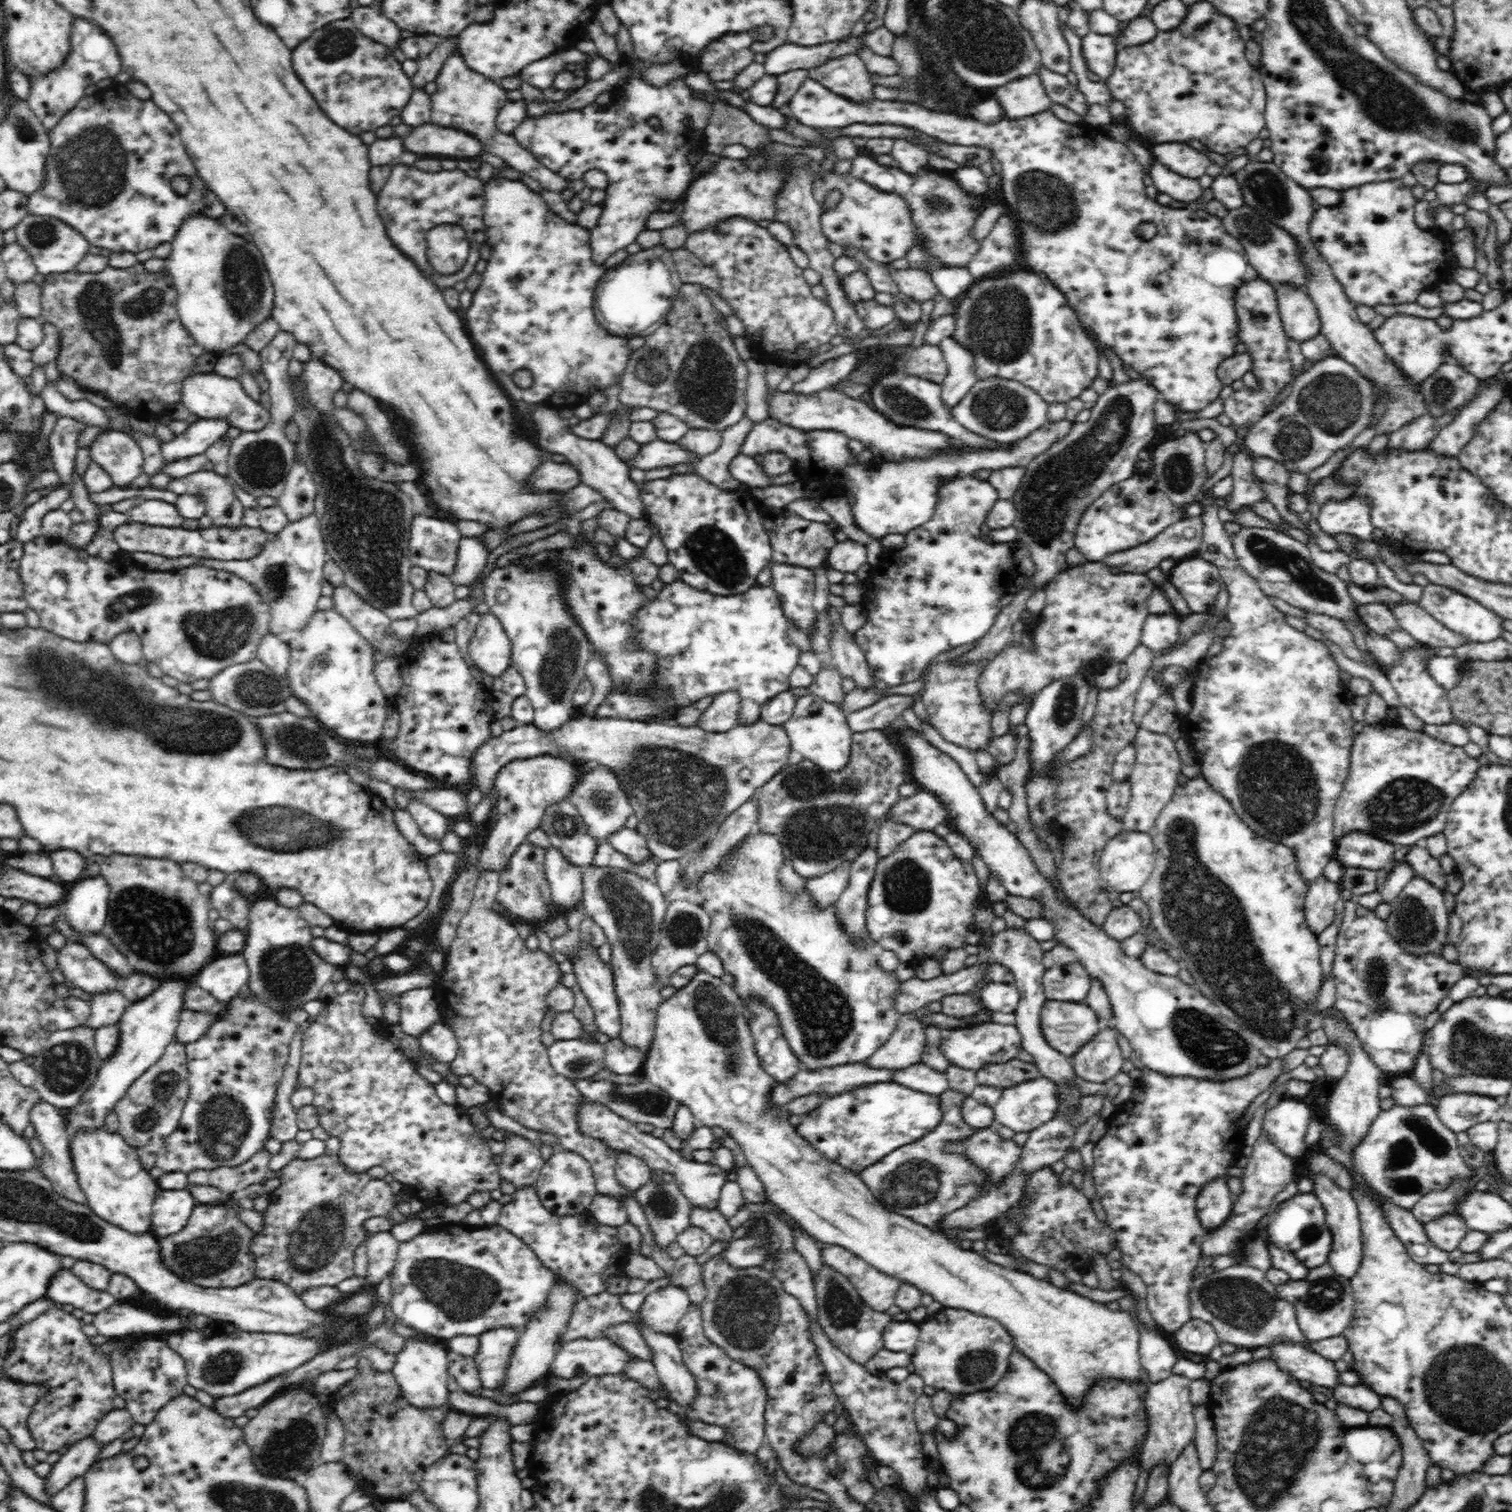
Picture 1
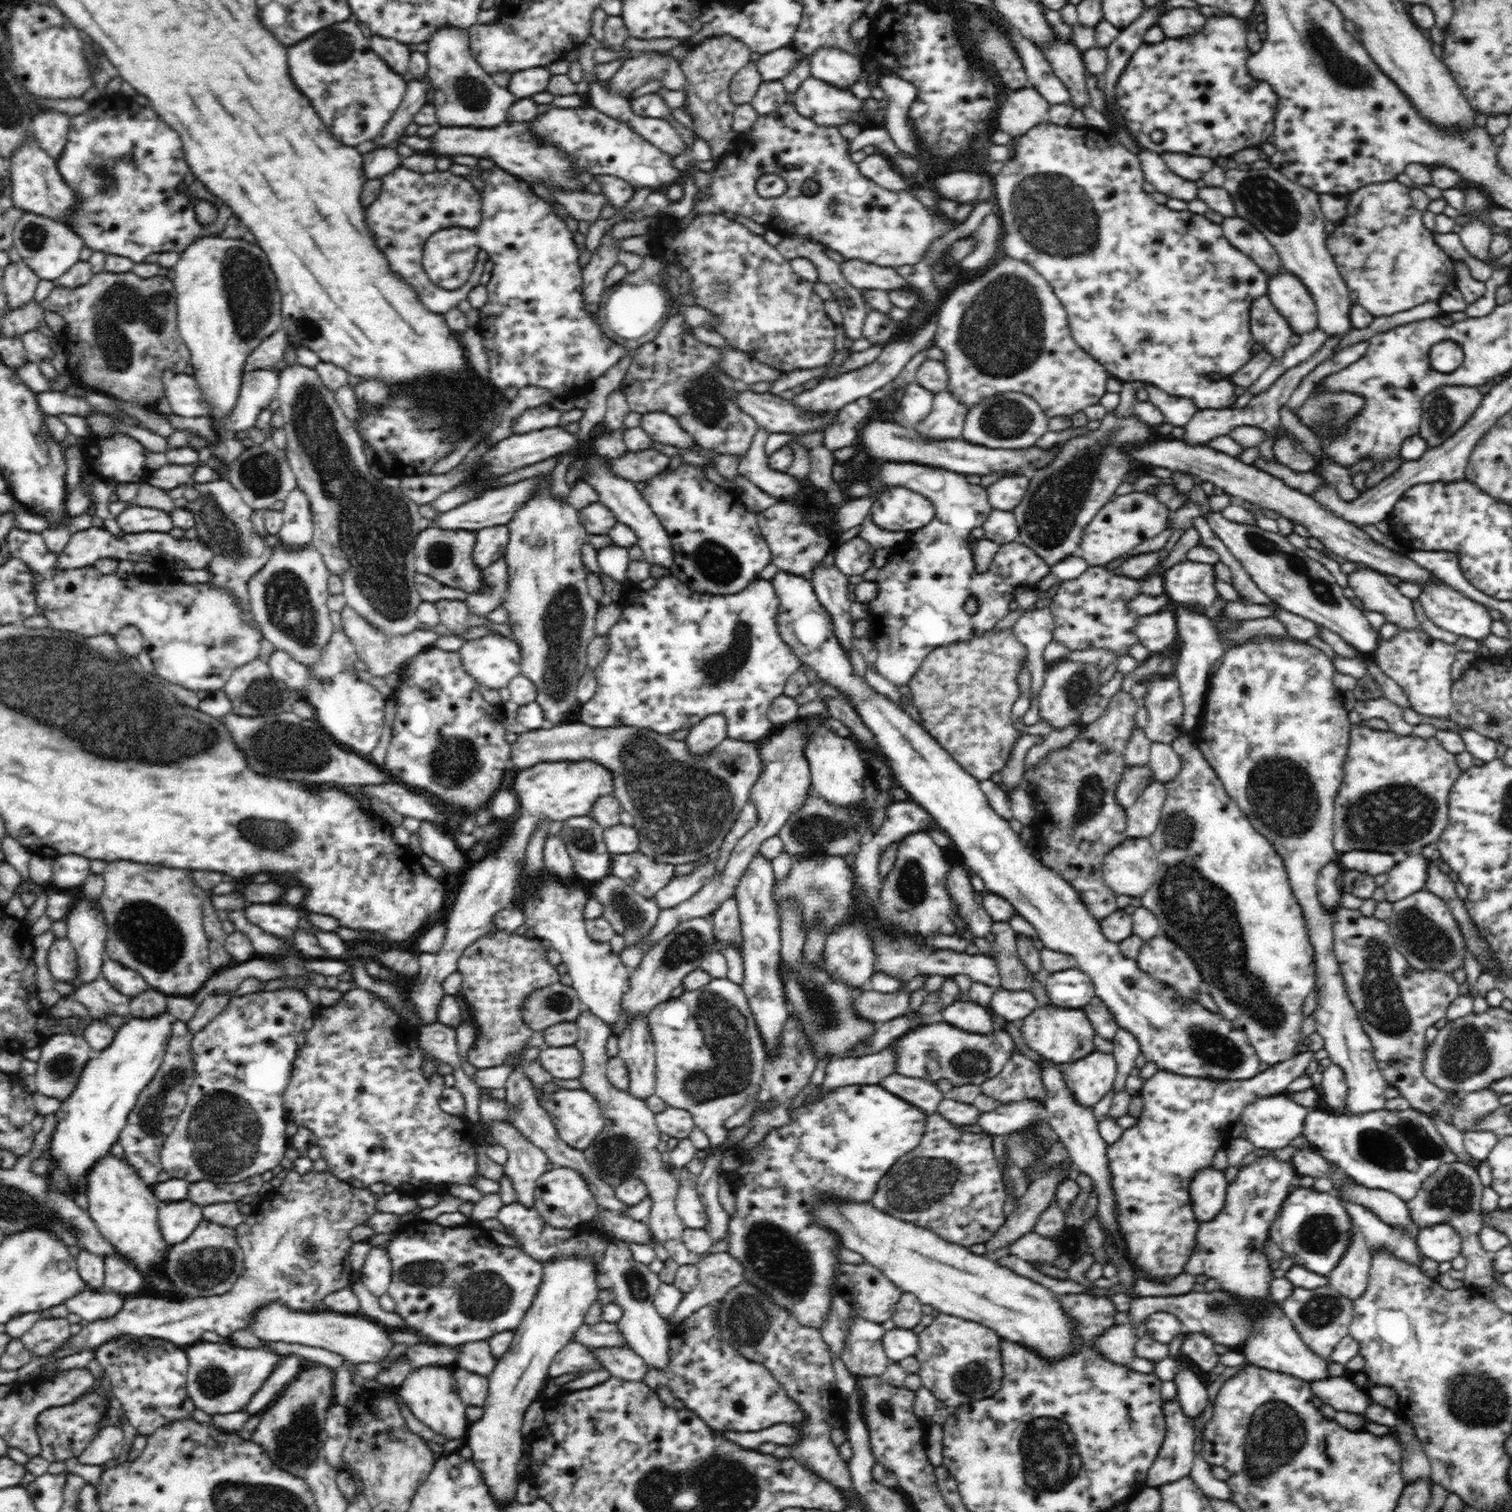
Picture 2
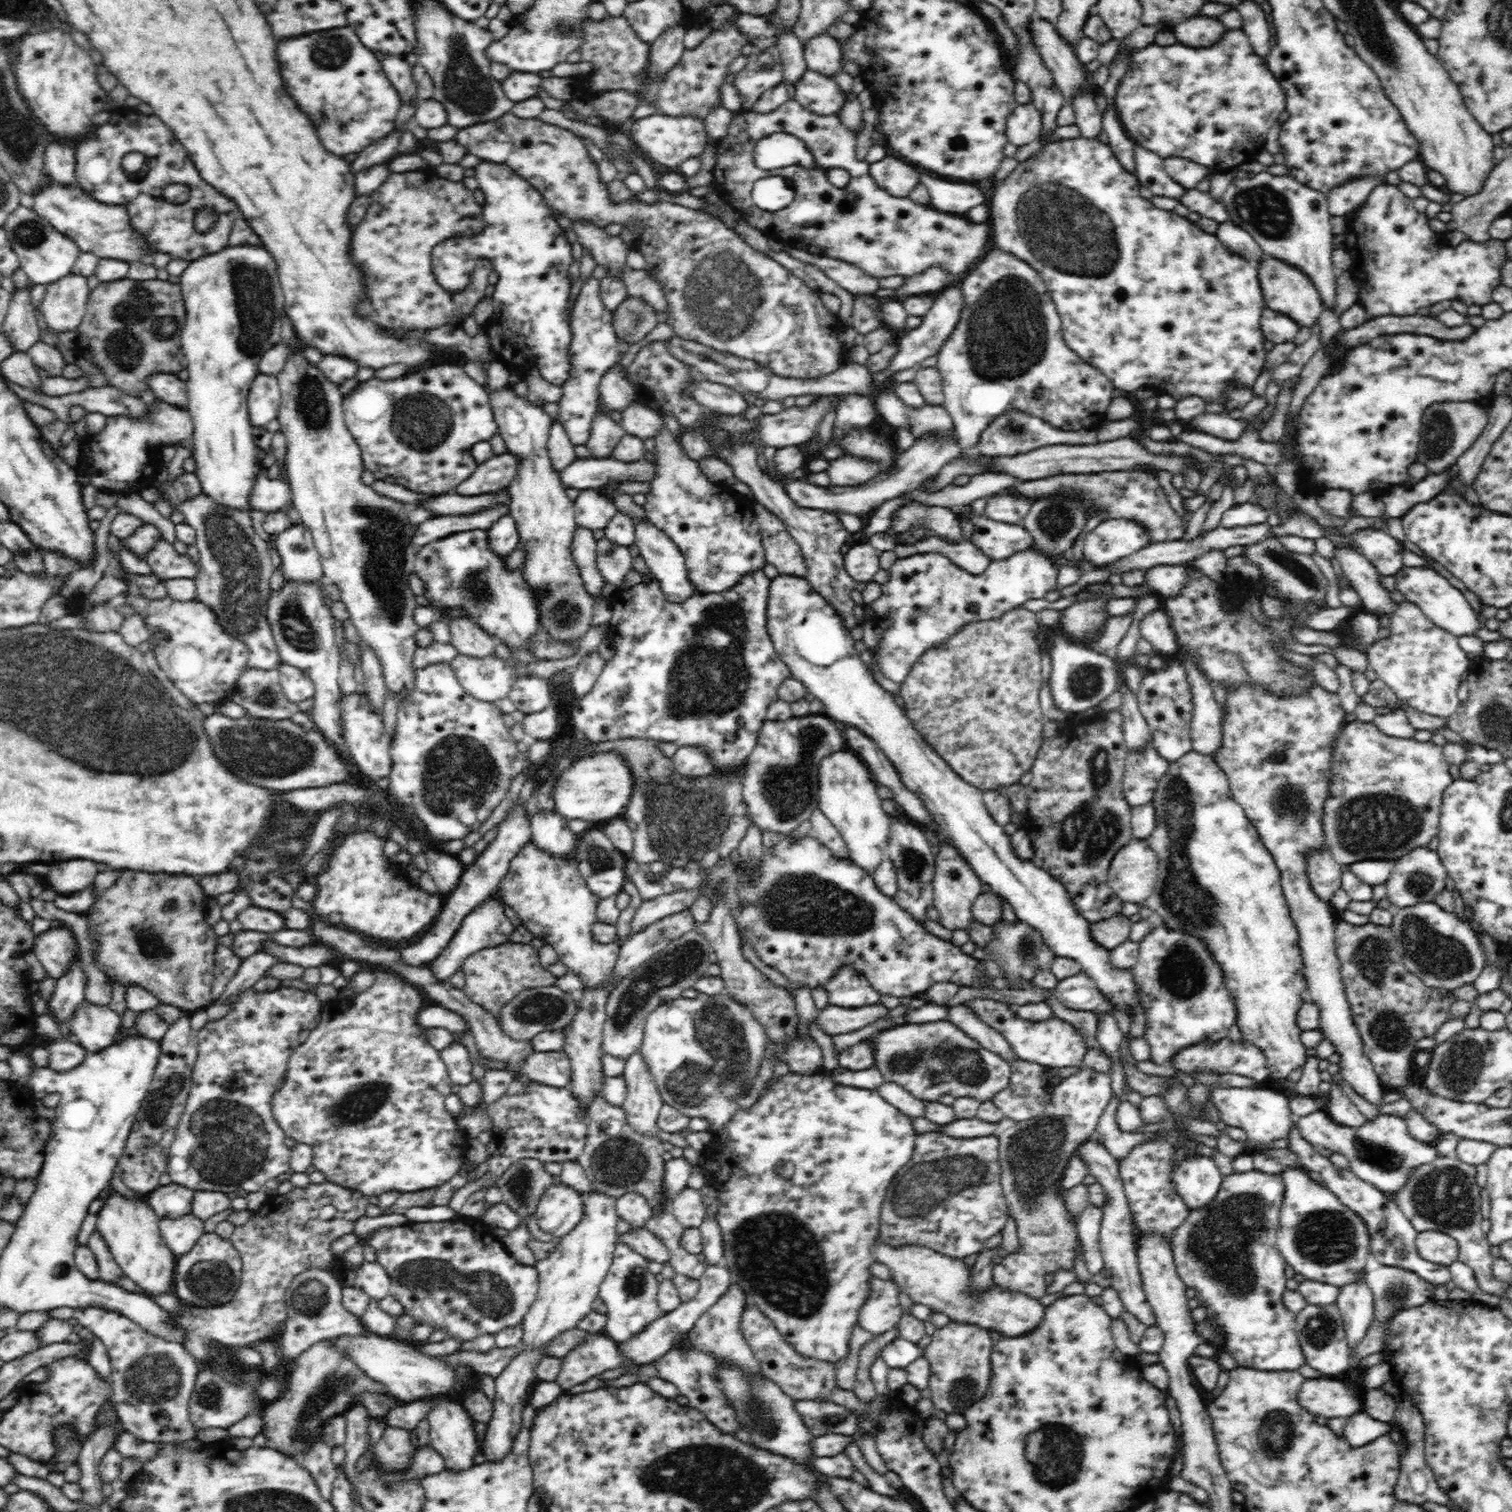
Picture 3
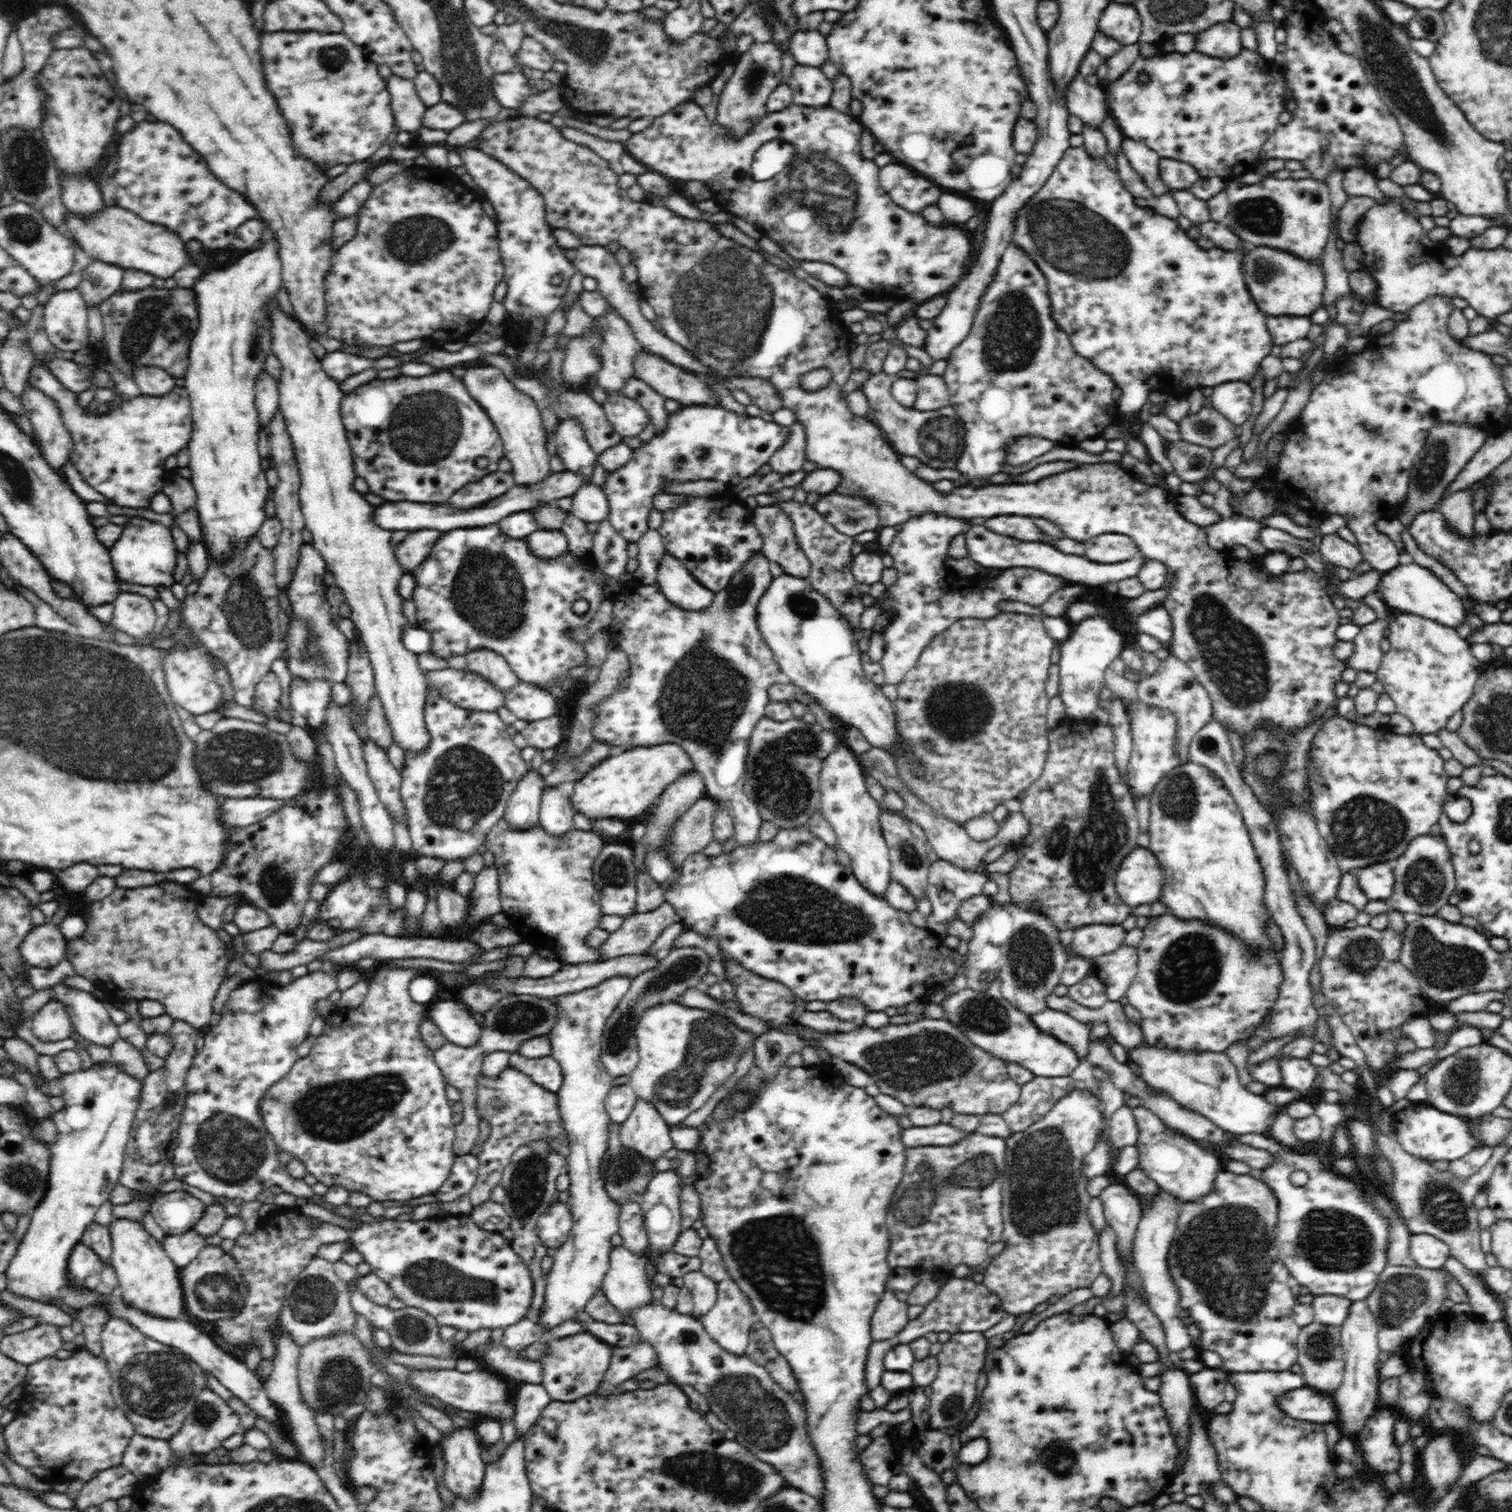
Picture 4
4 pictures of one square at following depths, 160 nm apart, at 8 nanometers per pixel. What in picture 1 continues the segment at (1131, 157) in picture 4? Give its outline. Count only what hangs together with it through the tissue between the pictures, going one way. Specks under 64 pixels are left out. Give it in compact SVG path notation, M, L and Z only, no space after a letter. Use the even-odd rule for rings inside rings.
M1160 162L1152 164L1147 174L1152 178L1153 185L1160 193L1172 196L1178 202L1185 202L1192 206L1202 196L1202 188L1200 188L1198 180L1182 178L1180 174L1176 174Z

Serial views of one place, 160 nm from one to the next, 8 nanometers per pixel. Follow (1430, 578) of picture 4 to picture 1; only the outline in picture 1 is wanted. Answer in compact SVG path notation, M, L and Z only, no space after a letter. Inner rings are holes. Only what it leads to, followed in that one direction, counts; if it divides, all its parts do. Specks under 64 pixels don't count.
M1430 583L1423 586L1418 605L1448 630L1453 630L1472 642L1490 642L1500 639L1500 633L1504 630L1503 617L1498 616L1489 607L1482 606L1477 600L1445 586Z

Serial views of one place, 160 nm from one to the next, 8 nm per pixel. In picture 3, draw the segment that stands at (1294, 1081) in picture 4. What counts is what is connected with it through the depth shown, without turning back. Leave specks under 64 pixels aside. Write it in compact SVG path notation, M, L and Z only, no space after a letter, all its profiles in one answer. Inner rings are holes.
M1192 750L1188 751L1179 760L1172 762L1166 775L1158 781L1153 798L1153 807L1155 808L1156 826L1152 835L1146 840L1150 848L1158 855L1159 866L1164 868L1162 870L1164 880L1162 880L1162 884L1158 888L1154 888L1154 892L1140 906L1146 906L1146 908L1157 912L1162 917L1162 920L1166 922L1166 926L1170 926L1172 930L1182 930L1182 932L1194 934L1194 936L1202 938L1208 944L1210 952L1214 954L1216 962L1222 966L1222 970L1226 974L1224 982L1226 982L1226 987L1228 987L1228 991L1230 991L1230 995L1234 999L1234 1005L1236 1005L1235 1020L1244 1039L1262 1050L1266 1057L1266 1068L1271 1078L1275 1078L1275 1080L1288 1078L1292 1070L1303 1068L1304 1064L1306 1064L1306 1058L1308 1058L1307 1048L1301 1043L1302 1030L1297 1027L1296 1020L1298 1009L1303 1003L1304 996L1308 994L1308 986L1305 976L1300 973L1304 966L1301 946L1299 945L1299 934L1281 887L1280 871L1274 862L1274 857L1261 842L1257 830L1255 830L1252 822L1246 816L1244 809L1232 798L1228 777L1211 756L1202 755Z

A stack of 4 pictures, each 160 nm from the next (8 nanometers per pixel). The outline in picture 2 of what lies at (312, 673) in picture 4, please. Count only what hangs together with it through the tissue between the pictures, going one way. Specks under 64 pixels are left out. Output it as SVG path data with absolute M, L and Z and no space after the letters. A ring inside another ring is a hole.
M296 486L294 491L284 500L282 528L277 532L278 538L291 550L306 546L313 540L313 513L310 510L310 499L301 487Z

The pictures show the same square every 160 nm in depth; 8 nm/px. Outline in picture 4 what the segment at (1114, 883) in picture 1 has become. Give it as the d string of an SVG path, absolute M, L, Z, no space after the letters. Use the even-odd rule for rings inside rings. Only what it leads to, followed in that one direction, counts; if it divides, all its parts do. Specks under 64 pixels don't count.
M1141 846L1122 859L1115 874L1116 892L1130 908L1156 902L1162 896L1162 882L1156 855Z

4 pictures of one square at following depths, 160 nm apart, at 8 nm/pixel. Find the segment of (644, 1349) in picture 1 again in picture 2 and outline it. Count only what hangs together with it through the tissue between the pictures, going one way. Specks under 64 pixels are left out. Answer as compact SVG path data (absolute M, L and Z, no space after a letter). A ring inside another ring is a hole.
M598 1322L594 1325L582 1325L574 1332L572 1342L590 1347L626 1347L624 1337L616 1323Z

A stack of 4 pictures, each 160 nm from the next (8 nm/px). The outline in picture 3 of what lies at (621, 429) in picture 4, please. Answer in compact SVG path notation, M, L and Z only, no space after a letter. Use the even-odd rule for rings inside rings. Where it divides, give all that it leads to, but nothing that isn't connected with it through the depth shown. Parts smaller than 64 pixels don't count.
M634 402L622 412L619 425L625 434L632 434L638 438L648 439L656 436L664 424L664 415L642 403Z

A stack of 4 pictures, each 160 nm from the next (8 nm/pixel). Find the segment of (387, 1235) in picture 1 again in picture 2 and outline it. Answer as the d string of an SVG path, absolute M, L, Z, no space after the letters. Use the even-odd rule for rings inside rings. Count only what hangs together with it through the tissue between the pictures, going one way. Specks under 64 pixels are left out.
M372 1247L360 1268L361 1281L374 1296L384 1296L391 1281L392 1265L386 1247Z

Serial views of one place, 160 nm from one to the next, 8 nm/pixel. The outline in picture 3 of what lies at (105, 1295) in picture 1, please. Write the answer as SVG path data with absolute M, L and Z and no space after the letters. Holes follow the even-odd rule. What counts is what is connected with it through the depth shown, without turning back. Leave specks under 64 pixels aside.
M84 1307L74 1310L74 1319L82 1327L90 1328L94 1336L102 1340L111 1362L111 1396L117 1416L123 1424L122 1429L137 1435L141 1440L151 1443L182 1442L196 1439L196 1429L189 1417L189 1400L194 1390L198 1361L177 1342L167 1342L156 1334L134 1323L134 1320L101 1307Z

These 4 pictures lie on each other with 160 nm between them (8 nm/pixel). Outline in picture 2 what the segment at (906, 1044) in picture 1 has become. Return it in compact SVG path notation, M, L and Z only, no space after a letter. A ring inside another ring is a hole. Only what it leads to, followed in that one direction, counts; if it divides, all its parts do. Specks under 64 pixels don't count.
M891 1045L858 1058L831 1059L825 1068L825 1077L820 1091L827 1093L830 1089L841 1086L879 1084L890 1074L895 1073L895 1054Z

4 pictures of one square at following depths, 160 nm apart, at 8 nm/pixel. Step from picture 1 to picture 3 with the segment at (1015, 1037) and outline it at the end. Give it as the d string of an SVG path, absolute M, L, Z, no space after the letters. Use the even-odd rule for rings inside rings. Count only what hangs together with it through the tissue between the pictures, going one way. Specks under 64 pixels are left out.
M948 1020L929 1023L904 1023L879 1031L871 1040L875 1066L882 1075L884 1082L895 1082L907 1090L914 1098L925 1102L936 1102L943 1094L952 1094L955 1098L975 1098L978 1102L992 1101L992 1098L1008 1088L1010 1084L1010 1064L996 1051L990 1051L958 1026Z

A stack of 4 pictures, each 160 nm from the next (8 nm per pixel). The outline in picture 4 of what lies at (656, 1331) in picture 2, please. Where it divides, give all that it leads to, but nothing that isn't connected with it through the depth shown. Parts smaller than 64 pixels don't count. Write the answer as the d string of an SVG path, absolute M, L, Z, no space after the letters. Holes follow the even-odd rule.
M614 1247L610 1256L610 1266L604 1277L601 1289L607 1299L622 1314L627 1324L634 1321L634 1313L642 1306L650 1306L654 1301L652 1298L652 1283L649 1282L648 1270L646 1270L648 1259L642 1255L636 1255L625 1247Z

